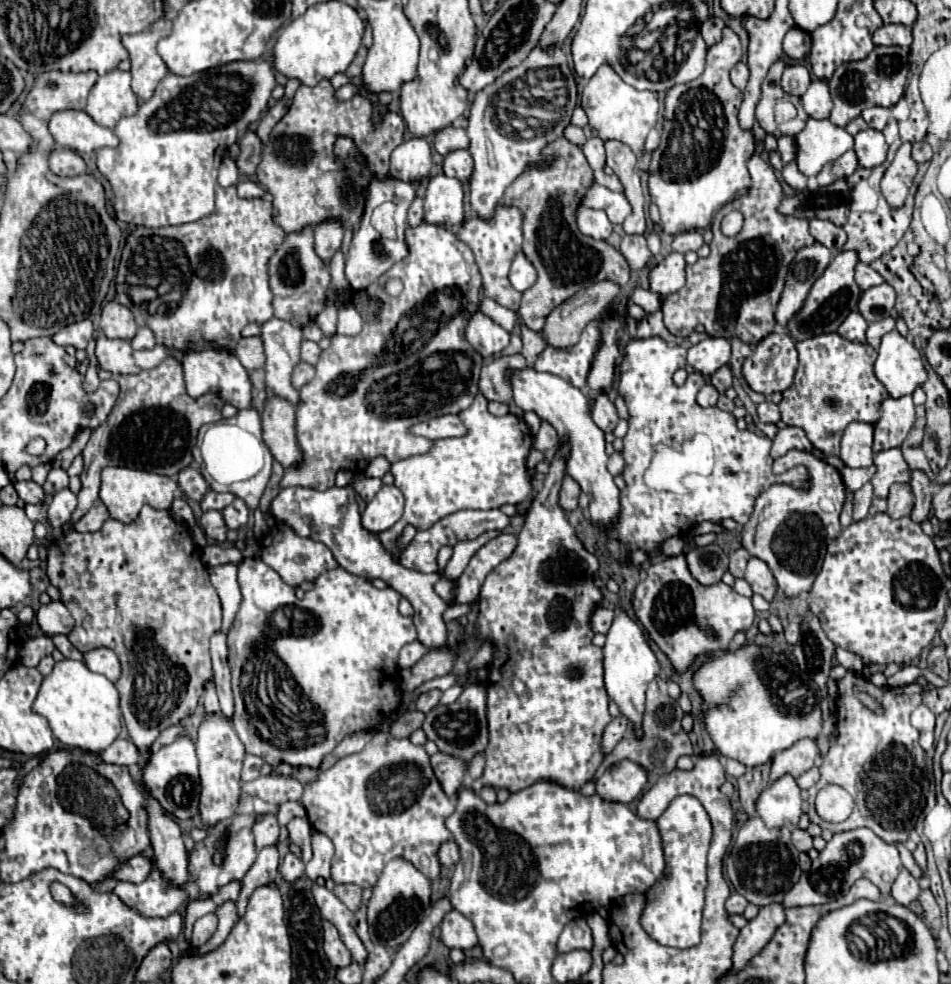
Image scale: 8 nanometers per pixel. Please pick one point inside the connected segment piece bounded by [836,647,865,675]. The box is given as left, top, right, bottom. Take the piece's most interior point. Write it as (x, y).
(845, 658)

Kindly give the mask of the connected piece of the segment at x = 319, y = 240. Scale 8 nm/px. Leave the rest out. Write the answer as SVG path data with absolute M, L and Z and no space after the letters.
M326 219L316 223L314 227L314 239L316 239L316 253L324 259L330 261L330 255L340 249L342 243L342 221L340 219Z

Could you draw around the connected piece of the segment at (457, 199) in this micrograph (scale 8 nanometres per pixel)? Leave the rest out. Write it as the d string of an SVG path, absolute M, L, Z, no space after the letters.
M444 173L430 179L424 195L424 221L432 225L460 225L464 219L464 191L458 179L450 179Z

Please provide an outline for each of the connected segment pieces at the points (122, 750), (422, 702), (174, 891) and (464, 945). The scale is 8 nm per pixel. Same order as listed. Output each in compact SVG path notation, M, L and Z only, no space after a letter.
M116 739L109 747L98 753L98 759L106 763L132 767L142 761L142 756L132 741Z
M432 689L432 691L428 691L428 693L422 693L422 695L418 697L418 701L416 701L416 709L422 711L422 713L428 713L432 707L438 705L440 695L442 695L442 691L438 691L438 689Z
M152 867L146 881L140 885L120 881L114 887L114 895L118 895L124 905L146 917L168 917L188 903L186 887L164 879L158 867Z
M454 909L444 915L444 919L440 923L440 933L442 933L440 935L442 943L450 949L464 951L464 949L472 949L478 943L472 921Z

